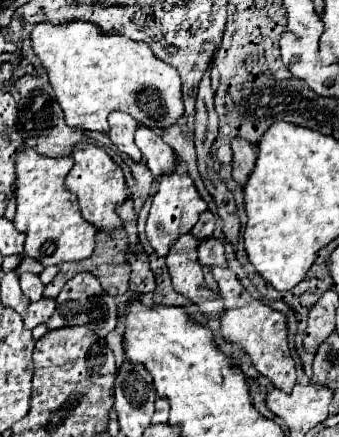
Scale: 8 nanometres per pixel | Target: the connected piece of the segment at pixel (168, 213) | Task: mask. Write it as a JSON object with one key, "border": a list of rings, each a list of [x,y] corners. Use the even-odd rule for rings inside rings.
{"border":[[[169,172],[163,174],[159,180],[159,190],[153,196],[153,204],[149,210],[147,218],[147,240],[157,252],[157,256],[167,256],[169,248],[175,244],[175,240],[181,234],[187,234],[199,220],[199,214],[207,210],[207,202],[199,196],[193,180],[189,174],[179,174],[179,172]]]}

